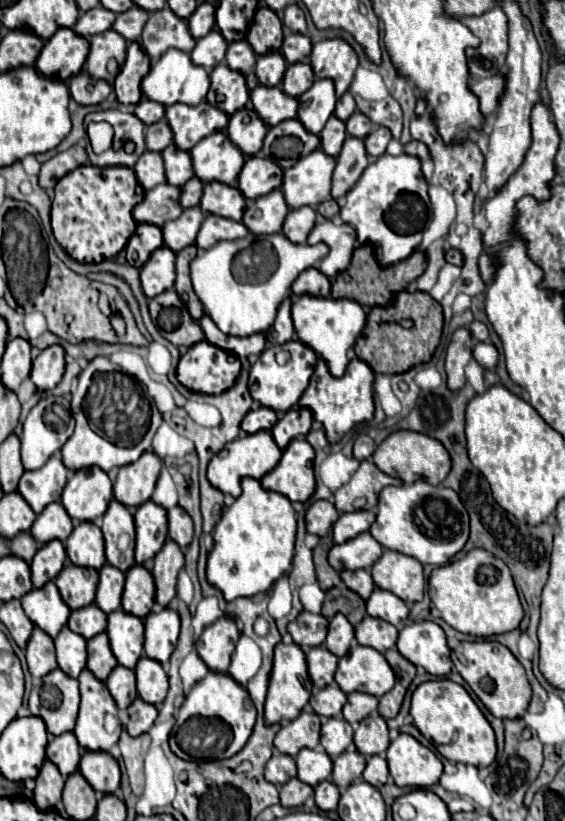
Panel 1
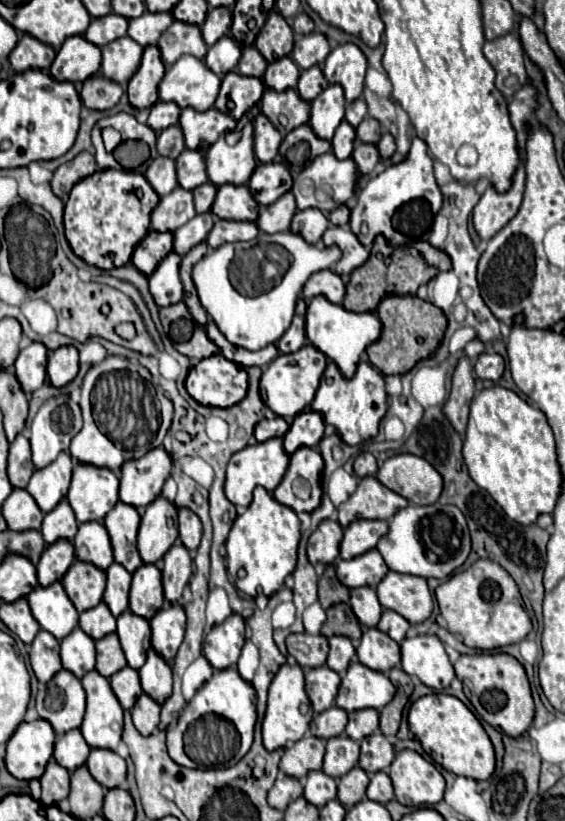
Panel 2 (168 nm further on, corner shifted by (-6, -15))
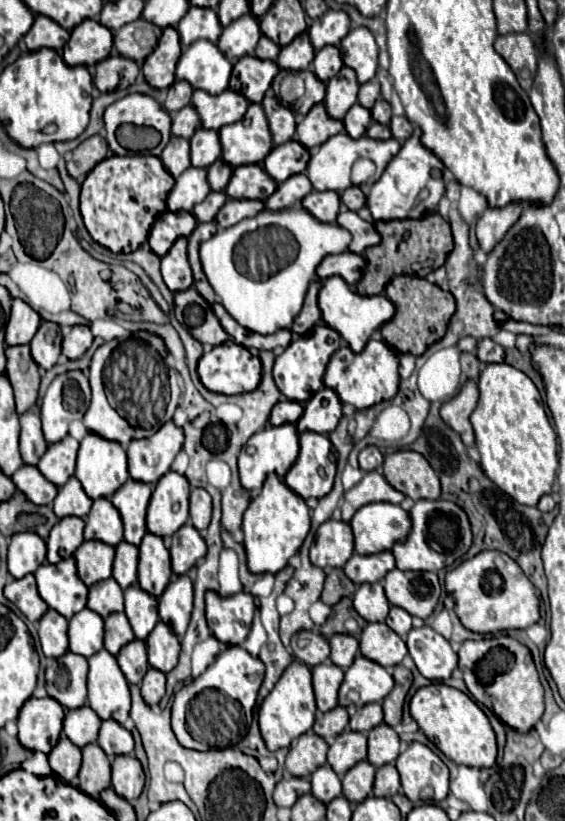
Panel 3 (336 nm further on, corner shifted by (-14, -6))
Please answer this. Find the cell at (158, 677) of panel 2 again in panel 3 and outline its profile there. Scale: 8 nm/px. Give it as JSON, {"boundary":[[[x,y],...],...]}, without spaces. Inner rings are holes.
{"boundary":[[[157,622],[157,626],[147,636],[147,650],[149,650],[149,666],[171,672],[179,660],[179,638],[171,634],[171,626],[165,622]]]}

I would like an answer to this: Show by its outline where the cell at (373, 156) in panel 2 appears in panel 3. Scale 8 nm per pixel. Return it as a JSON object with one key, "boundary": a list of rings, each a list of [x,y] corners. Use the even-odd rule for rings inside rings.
{"boundary":[[[373,122],[367,128],[367,136],[369,138],[377,138],[377,140],[387,140],[387,138],[391,138],[391,130],[389,130],[389,126],[383,126],[379,122]]]}

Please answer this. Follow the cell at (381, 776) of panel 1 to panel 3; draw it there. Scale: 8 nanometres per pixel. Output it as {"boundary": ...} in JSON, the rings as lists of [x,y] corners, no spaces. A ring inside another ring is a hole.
{"boundary":[[[393,764],[381,766],[375,772],[375,786],[373,786],[373,794],[375,796],[383,796],[383,798],[391,798],[399,792],[401,784],[399,784],[399,772]]]}

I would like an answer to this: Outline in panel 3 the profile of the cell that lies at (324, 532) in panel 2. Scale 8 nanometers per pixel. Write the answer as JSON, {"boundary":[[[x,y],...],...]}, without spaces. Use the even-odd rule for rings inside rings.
{"boundary":[[[327,520],[319,526],[311,546],[311,564],[341,568],[353,556],[353,532],[347,522]]]}

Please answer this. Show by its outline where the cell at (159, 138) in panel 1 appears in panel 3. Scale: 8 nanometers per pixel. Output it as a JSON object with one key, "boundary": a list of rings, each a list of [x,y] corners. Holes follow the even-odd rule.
{"boundary":[[[191,104],[173,114],[171,134],[181,136],[181,138],[191,138],[197,128],[199,128],[199,114]]]}

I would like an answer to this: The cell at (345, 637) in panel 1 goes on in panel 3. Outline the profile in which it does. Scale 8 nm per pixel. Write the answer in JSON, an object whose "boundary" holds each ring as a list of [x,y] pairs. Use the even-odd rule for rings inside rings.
{"boundary":[[[335,634],[329,638],[329,646],[331,646],[331,662],[339,668],[349,668],[357,650],[359,650],[359,642],[349,636],[349,634]]]}

